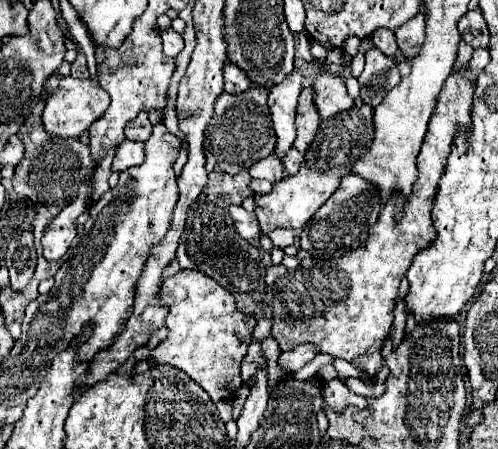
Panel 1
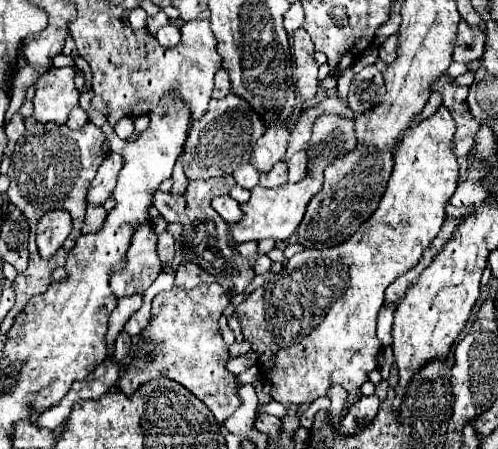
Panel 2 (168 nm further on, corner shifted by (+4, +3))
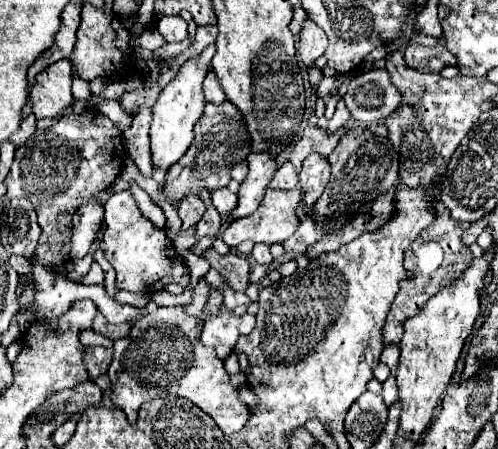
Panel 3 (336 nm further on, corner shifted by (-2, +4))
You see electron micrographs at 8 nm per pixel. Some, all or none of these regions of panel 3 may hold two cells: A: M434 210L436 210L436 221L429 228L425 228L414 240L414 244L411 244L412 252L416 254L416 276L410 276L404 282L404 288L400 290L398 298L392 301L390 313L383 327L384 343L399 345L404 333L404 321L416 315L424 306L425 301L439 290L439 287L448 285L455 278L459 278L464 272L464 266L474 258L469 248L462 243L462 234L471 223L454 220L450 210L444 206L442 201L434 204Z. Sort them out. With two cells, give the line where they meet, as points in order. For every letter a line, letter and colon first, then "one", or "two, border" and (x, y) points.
A: one

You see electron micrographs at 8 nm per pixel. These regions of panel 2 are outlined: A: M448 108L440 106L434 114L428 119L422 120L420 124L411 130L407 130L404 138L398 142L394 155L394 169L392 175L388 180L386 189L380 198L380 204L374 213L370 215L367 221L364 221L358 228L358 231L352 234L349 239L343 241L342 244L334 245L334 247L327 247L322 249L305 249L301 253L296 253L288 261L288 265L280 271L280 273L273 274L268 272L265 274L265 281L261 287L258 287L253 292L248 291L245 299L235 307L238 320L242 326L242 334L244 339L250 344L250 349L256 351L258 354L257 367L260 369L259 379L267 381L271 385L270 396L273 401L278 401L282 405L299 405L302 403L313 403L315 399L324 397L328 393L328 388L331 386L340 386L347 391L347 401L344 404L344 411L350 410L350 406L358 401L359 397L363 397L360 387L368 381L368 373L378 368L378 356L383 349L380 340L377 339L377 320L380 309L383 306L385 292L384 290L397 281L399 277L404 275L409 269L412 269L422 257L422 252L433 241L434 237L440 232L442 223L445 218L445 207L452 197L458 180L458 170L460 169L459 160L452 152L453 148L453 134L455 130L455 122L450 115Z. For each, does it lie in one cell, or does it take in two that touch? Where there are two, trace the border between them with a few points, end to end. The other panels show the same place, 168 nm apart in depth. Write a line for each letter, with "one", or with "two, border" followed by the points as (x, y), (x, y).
A: one

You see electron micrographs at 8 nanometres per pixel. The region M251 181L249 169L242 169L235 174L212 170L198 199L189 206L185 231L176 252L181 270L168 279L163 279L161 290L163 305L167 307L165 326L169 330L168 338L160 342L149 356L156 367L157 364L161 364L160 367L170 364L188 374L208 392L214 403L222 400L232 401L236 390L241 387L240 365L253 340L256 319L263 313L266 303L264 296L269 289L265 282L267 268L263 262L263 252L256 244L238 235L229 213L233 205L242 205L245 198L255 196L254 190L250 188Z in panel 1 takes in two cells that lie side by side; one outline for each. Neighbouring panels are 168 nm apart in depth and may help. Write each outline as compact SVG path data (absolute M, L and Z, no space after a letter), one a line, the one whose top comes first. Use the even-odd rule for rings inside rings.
M242 169L235 174L212 170L208 174L208 181L198 199L189 206L185 231L179 240L176 259L180 269L199 270L213 278L234 296L240 313L257 318L263 313L266 303L264 296L269 289L265 282L267 268L263 262L263 252L256 244L238 235L229 213L233 205L242 205L245 198L255 196L254 190L250 188L251 181L249 169Z
M181 269L168 279L163 279L161 295L163 305L167 307L165 326L169 333L168 338L151 351L149 359L156 367L158 367L157 364L161 364L160 367L170 364L188 374L208 392L214 403L222 400L232 401L236 390L241 387L240 365L253 340L252 335L257 325L257 318L254 315L240 313L234 296L213 278L199 270Z

